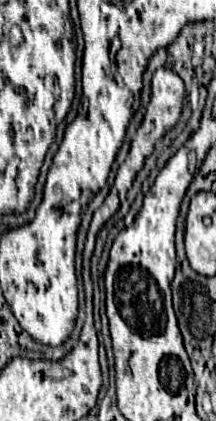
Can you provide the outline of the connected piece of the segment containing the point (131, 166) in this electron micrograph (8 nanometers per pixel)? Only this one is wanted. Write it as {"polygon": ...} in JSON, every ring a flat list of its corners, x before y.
{"polygon":[[168,67,156,69,154,75,152,75,150,103,148,103,148,107,146,107,146,115,144,115,142,123,140,123,140,127,138,127,138,131,136,131,136,135,134,135,134,139,132,139,132,143,130,143,130,151,128,151,124,163,120,165,120,169,118,169,118,173,116,173,116,181,114,181,114,185,110,187,110,195,106,197,104,205,102,205,102,207,94,213,94,217,92,217,92,223,90,223,90,229,88,229,88,237,86,237,86,245,84,245,84,253,82,253,82,275,84,275,84,281,86,281,86,275,90,273,90,271,88,271,88,269,90,269,90,257,92,257,92,251,94,251,96,233,98,233,98,231,102,229,102,225,104,225,104,221,102,221,104,215,110,211,110,205,112,205,112,203,114,203,116,209,120,207,120,203,122,203,122,199,126,197,126,193,128,193,128,189,130,189,136,173,138,173,140,167,144,165,144,159,154,151,154,143,156,143,158,139,162,139,164,133,178,121,180,111,182,111,182,103,184,103,184,83,182,83,182,79,180,79,172,69,168,69]]}

